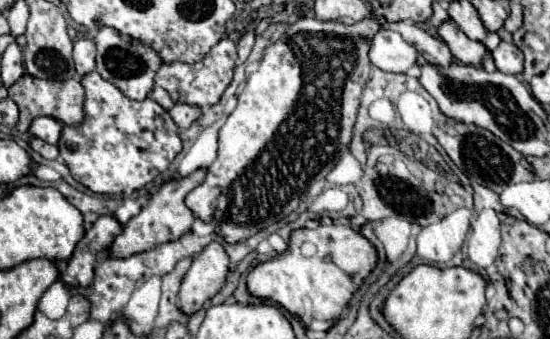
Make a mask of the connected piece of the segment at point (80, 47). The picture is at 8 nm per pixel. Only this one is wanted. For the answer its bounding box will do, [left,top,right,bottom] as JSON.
[74,38,96,74]

